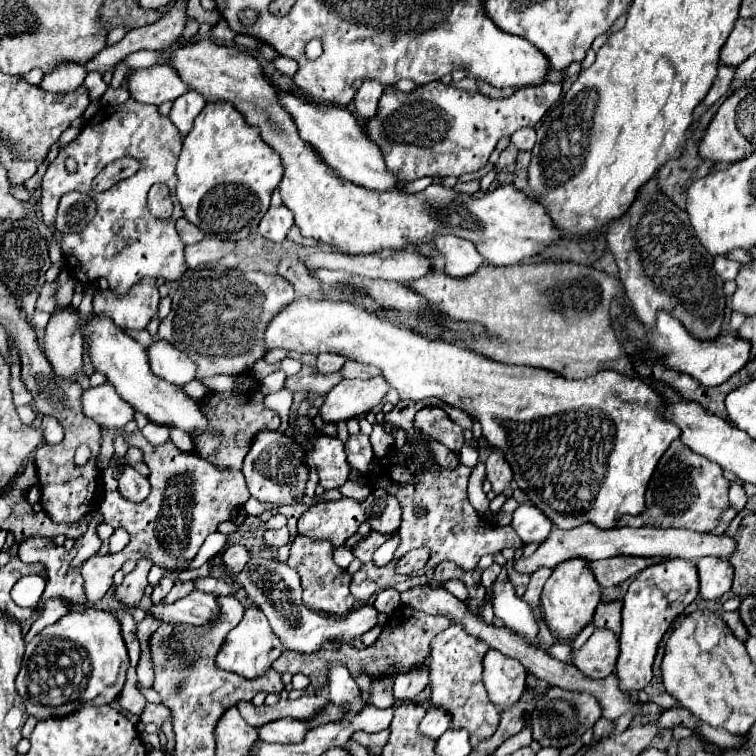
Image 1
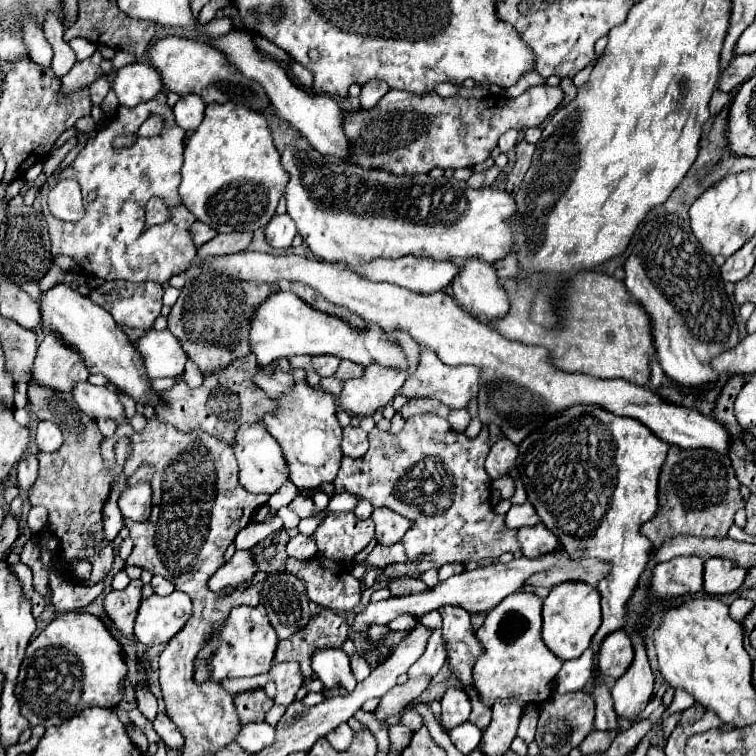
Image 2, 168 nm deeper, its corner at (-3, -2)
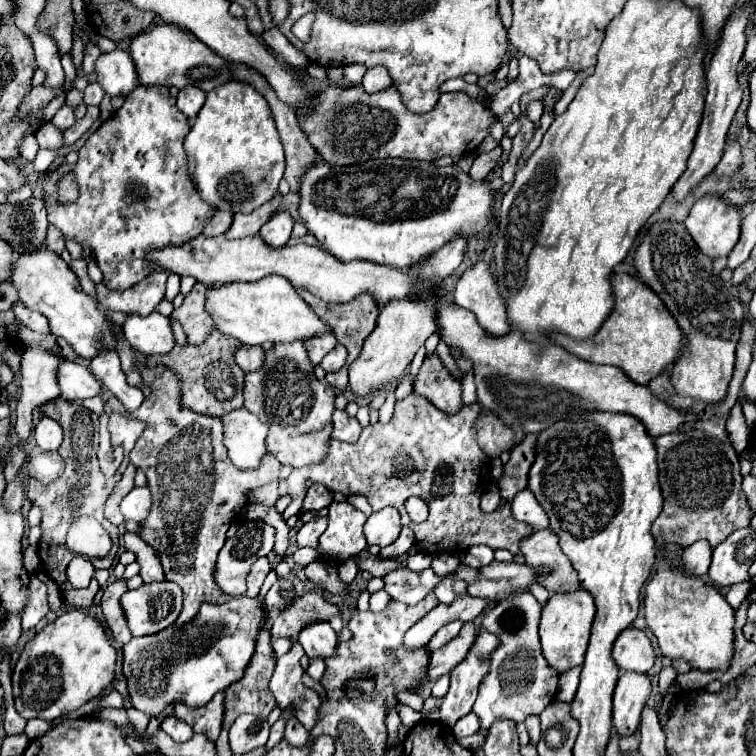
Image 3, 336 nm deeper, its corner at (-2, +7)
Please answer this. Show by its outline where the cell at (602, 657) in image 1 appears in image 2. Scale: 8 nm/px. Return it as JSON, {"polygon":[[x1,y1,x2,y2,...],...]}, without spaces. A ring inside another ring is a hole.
{"polygon":[[617,629,601,641,597,653,597,669,605,677,619,679,627,671,631,661,633,661,633,645,625,629]]}

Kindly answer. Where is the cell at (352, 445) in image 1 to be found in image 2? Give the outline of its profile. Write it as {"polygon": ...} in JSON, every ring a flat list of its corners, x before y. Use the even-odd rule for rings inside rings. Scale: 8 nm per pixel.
{"polygon":[[345,427,343,429,343,441,341,441,341,449,343,455,347,457,363,457,369,449,369,441,367,441,367,433,361,427]]}

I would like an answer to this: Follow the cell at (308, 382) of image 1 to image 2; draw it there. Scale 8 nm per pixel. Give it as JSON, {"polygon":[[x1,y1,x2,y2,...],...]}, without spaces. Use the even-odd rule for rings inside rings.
{"polygon":[[261,367,261,373,257,373,257,377,253,379,257,381,257,385,271,397,279,397,283,393,289,393,295,385,295,379,291,373,283,373,283,371,277,371,277,373,271,373,269,367]]}

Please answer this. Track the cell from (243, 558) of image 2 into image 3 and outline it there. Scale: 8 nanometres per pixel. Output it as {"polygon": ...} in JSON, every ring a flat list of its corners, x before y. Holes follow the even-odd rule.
{"polygon":[[244,520,238,530,236,536,228,538,224,544,224,550,220,550,218,556,218,568,216,568,216,582,220,584,220,588,224,588,226,594,230,596,242,596,246,592,246,574,250,570,250,564,256,562,260,556,268,556,274,548,274,528,268,526,262,520]]}

